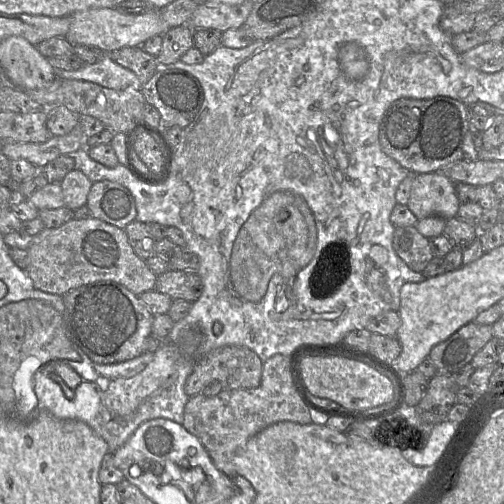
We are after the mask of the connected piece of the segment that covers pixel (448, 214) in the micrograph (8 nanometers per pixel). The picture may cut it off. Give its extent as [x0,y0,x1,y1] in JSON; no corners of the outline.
[407,172,460,220]

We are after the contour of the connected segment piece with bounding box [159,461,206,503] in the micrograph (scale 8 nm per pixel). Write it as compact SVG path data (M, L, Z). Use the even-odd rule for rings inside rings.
M165 461L160 467L159 479L163 484L179 489L189 502L194 503L206 476L201 468L183 467L172 461Z

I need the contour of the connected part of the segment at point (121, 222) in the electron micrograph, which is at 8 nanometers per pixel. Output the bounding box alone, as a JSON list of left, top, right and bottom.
[86,180,137,229]

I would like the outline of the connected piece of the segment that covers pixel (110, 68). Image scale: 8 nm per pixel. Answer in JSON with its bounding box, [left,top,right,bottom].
[54,54,143,90]

